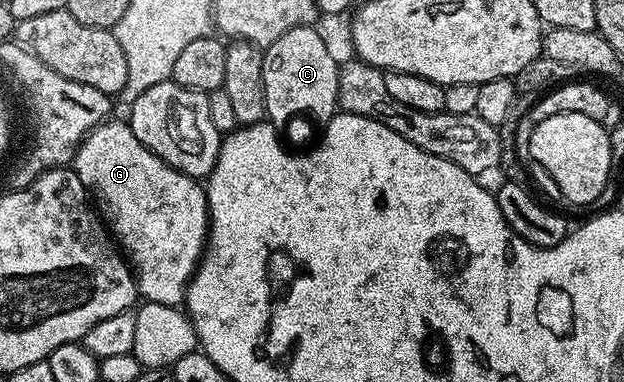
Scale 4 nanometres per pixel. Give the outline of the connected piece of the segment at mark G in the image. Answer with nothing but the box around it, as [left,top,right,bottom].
[73,120,210,306]

